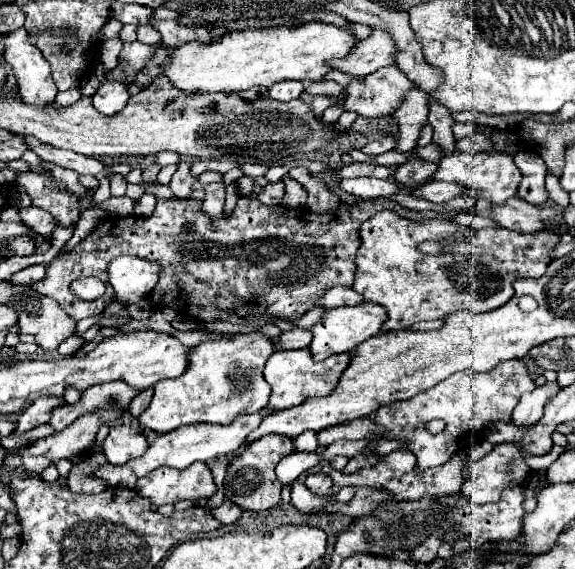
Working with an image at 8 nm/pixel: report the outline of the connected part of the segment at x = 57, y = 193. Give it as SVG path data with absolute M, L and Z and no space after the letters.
M18 173L16 183L24 185L28 195L32 197L32 203L44 211L48 211L56 225L67 227L80 219L84 209L79 207L78 197L70 195L62 185L55 186L52 175L44 173Z

